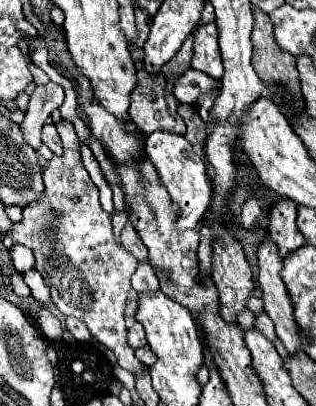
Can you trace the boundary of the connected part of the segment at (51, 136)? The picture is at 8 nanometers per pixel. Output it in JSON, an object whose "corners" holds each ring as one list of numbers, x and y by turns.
{"corners":[[46,123,44,129,42,129,42,141,52,149,52,153,60,155,62,153,62,141,60,141,60,135,54,127,54,123]]}

